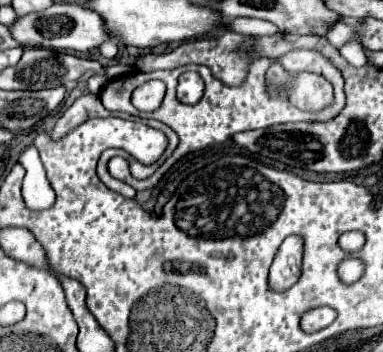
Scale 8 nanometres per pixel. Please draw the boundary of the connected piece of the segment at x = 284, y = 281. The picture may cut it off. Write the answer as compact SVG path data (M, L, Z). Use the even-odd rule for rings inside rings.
M288 236L270 268L270 286L272 290L288 290L300 278L302 270L302 256L304 256L304 242L298 236Z

